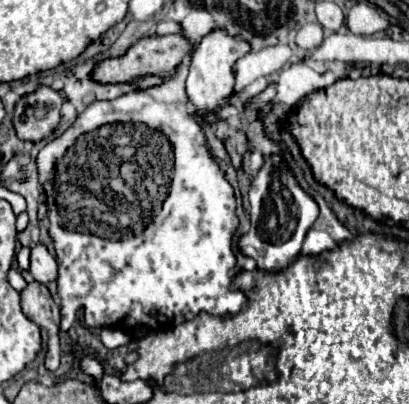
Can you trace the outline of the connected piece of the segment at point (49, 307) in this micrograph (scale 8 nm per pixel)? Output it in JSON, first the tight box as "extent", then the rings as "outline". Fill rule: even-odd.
{"extent":[22,282,60,370],"outline":[[[32,282],[22,290],[22,312],[48,332],[48,352],[44,366],[56,370],[60,364],[60,306],[52,300],[48,288],[40,282]]]}

